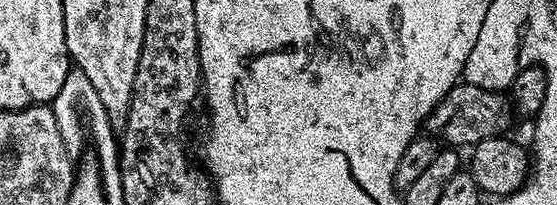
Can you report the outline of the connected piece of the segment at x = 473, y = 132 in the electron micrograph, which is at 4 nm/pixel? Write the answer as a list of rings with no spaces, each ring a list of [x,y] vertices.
[[[461,81],[452,86],[436,108],[429,112],[423,129],[449,147],[471,148],[482,140],[503,135],[512,118],[514,119],[513,107],[503,93],[478,88],[474,84]]]

